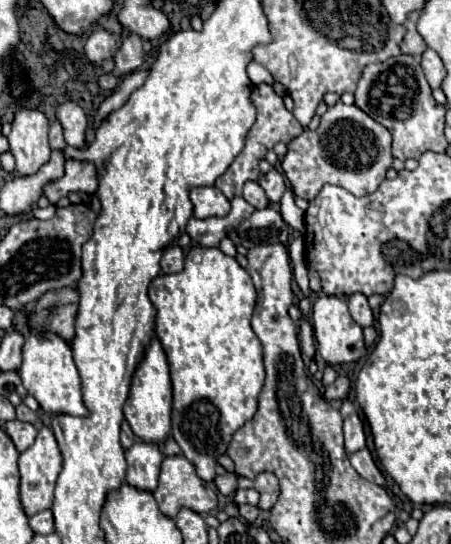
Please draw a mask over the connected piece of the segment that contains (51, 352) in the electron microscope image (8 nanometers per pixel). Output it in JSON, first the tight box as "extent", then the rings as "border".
{"extent":[19,332,89,416],"border":[[[27,332],[27,342],[23,346],[23,364],[19,368],[23,386],[39,402],[47,414],[71,414],[89,416],[89,410],[81,398],[81,378],[73,362],[73,354],[67,342],[51,332]]]}

